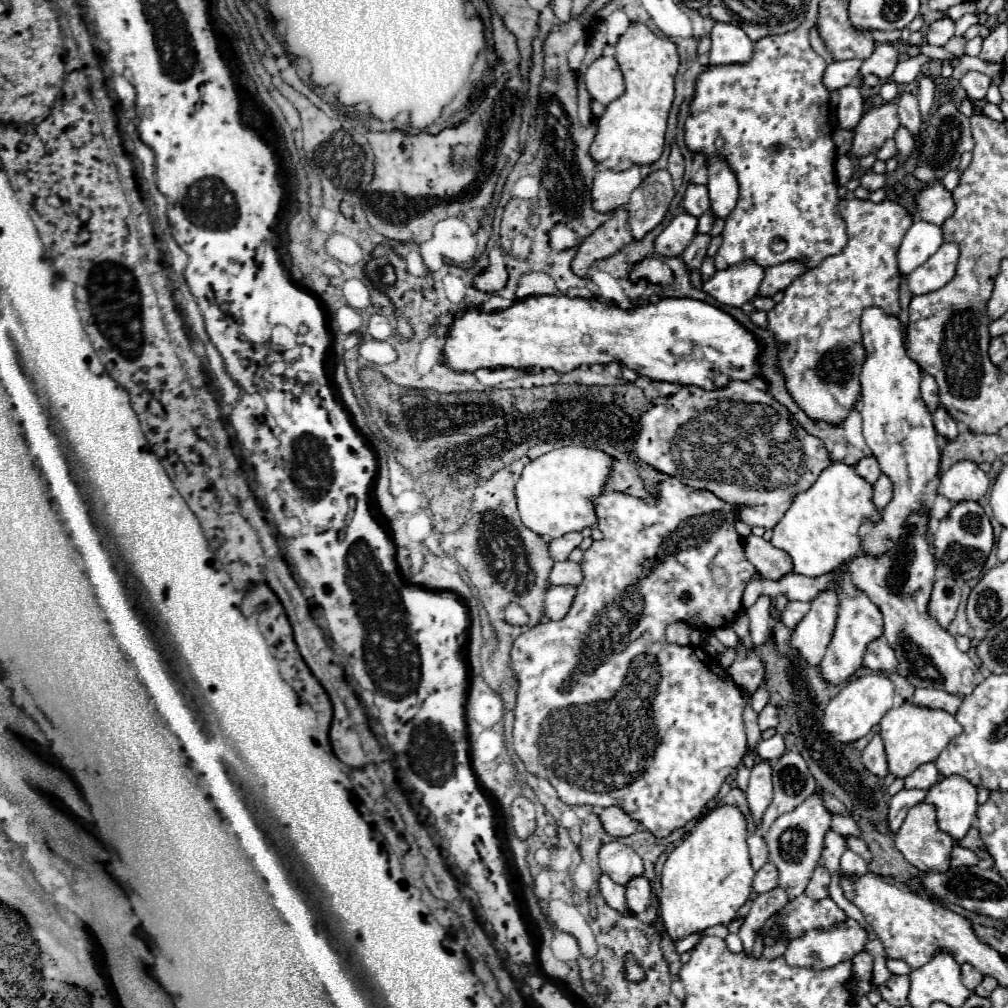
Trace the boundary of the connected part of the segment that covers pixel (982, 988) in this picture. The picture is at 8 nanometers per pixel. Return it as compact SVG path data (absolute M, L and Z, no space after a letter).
M984 976L984 980L976 986L974 992L976 992L978 996L986 996L986 998L988 998L996 986L998 986L998 980L996 980L996 978L992 978L992 976Z

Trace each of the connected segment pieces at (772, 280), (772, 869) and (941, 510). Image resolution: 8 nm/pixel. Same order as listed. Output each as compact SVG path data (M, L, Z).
M788 260L788 262L782 262L782 264L770 266L770 268L766 268L766 276L760 284L758 294L774 296L776 292L788 288L790 282L794 278L798 278L798 274L804 274L804 272L806 272L806 264L800 262L800 260Z
M768 862L766 866L762 866L762 870L756 872L752 888L758 894L762 894L762 892L768 892L768 890L772 890L776 886L778 886L778 868L772 862Z
M938 494L936 500L934 500L934 504L932 504L932 508L930 508L930 516L936 518L936 520L942 520L950 512L950 508L952 508L952 502L948 498L944 498L944 496Z

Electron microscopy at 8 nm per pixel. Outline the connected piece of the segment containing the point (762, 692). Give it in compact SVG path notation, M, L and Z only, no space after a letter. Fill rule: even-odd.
M758 688L758 690L750 696L750 705L752 709L760 713L766 706L769 700L769 693L765 688Z

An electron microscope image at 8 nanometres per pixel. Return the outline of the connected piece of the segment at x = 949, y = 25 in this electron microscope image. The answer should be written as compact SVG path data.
M940 18L932 22L926 30L926 42L932 46L946 46L946 42L954 36L954 22L950 18Z

